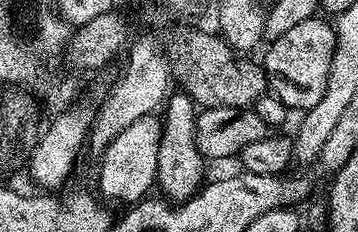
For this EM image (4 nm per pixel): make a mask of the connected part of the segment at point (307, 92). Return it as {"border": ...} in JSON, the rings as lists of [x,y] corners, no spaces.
{"border":[[[314,16],[294,25],[285,36],[272,41],[267,47],[267,55],[261,58],[261,65],[267,75],[267,85],[270,93],[275,94],[281,100],[281,104],[287,106],[288,111],[305,112],[325,96],[325,86],[329,84],[329,72],[333,68],[333,56],[335,55],[335,27],[329,21],[322,22],[322,17]]]}

